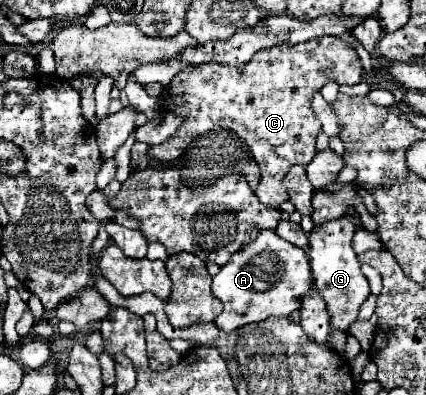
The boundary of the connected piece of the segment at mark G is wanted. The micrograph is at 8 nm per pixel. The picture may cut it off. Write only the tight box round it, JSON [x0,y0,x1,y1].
[307,214,371,332]

